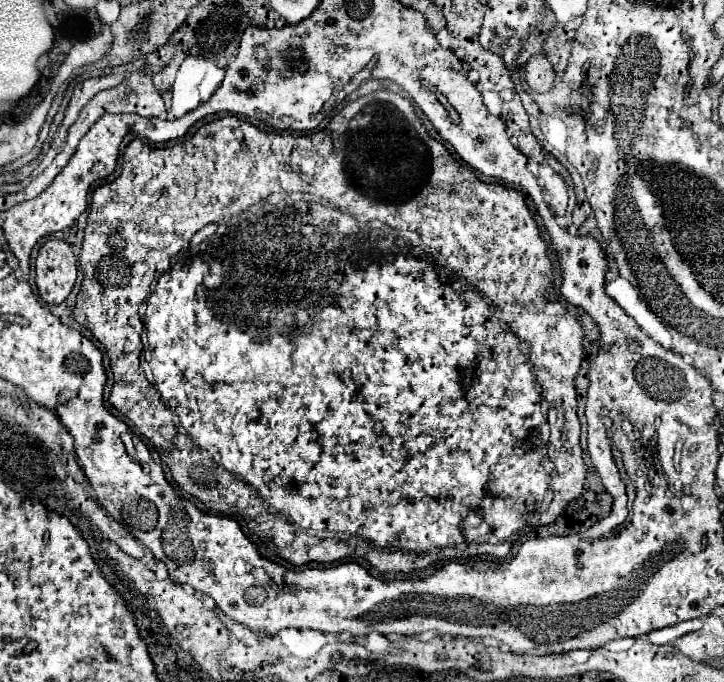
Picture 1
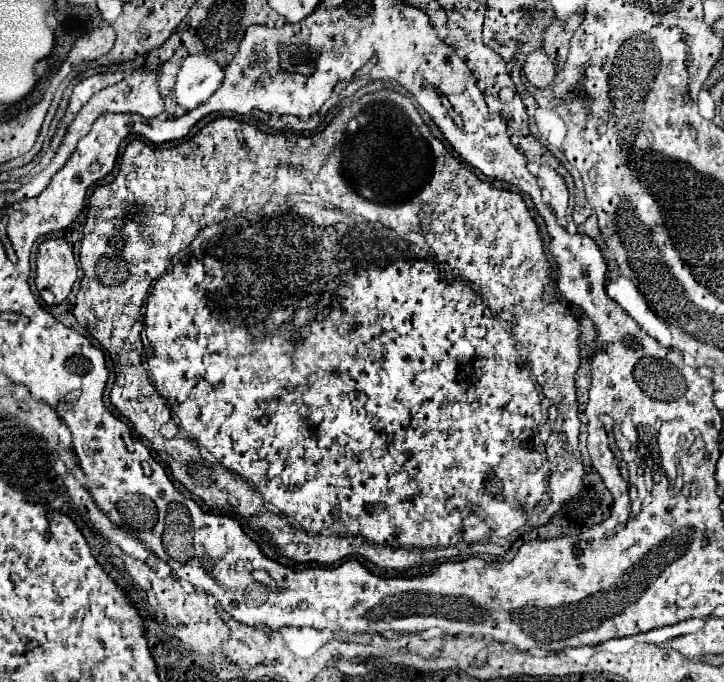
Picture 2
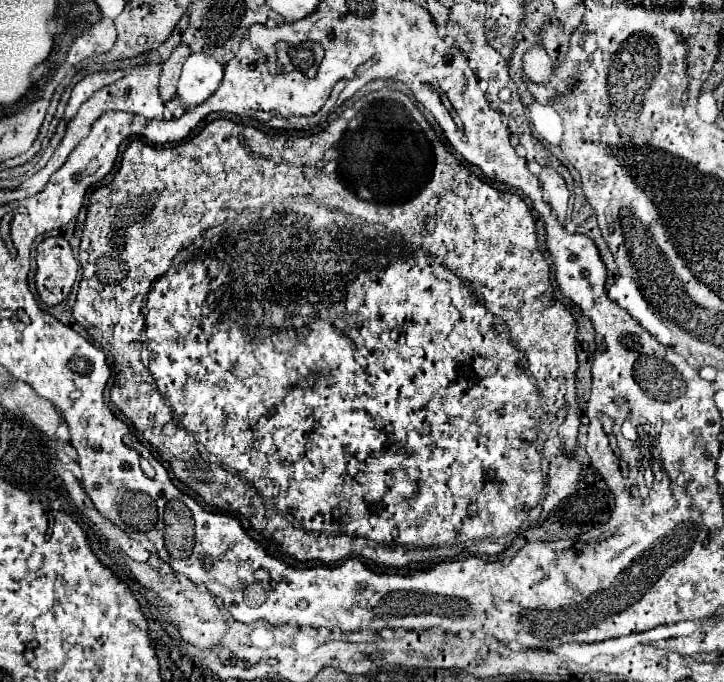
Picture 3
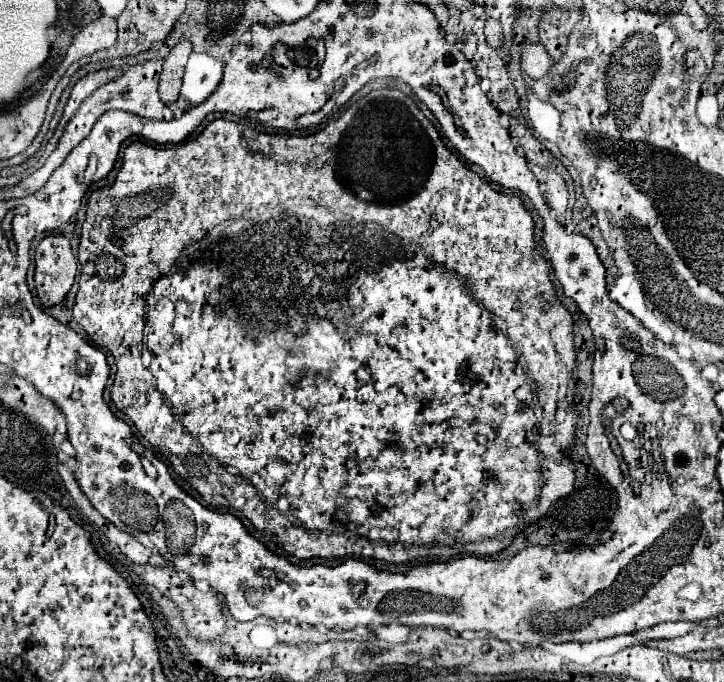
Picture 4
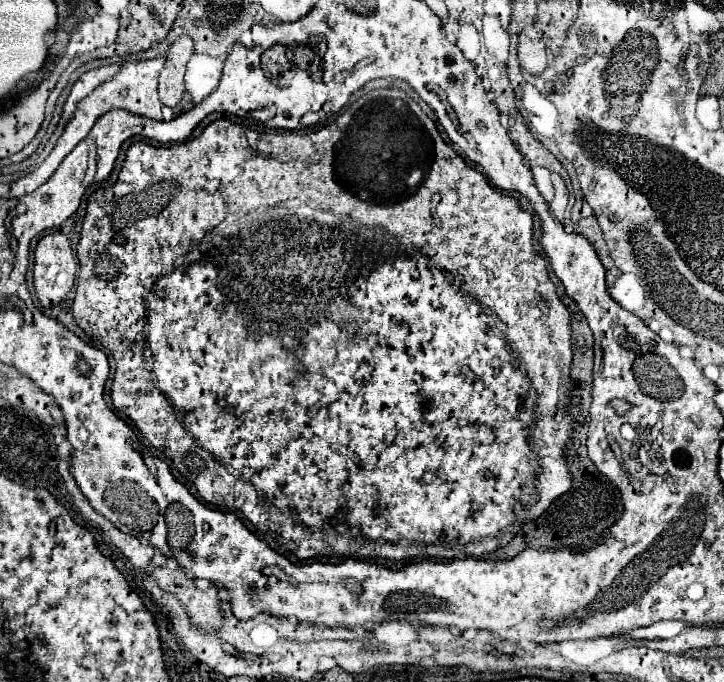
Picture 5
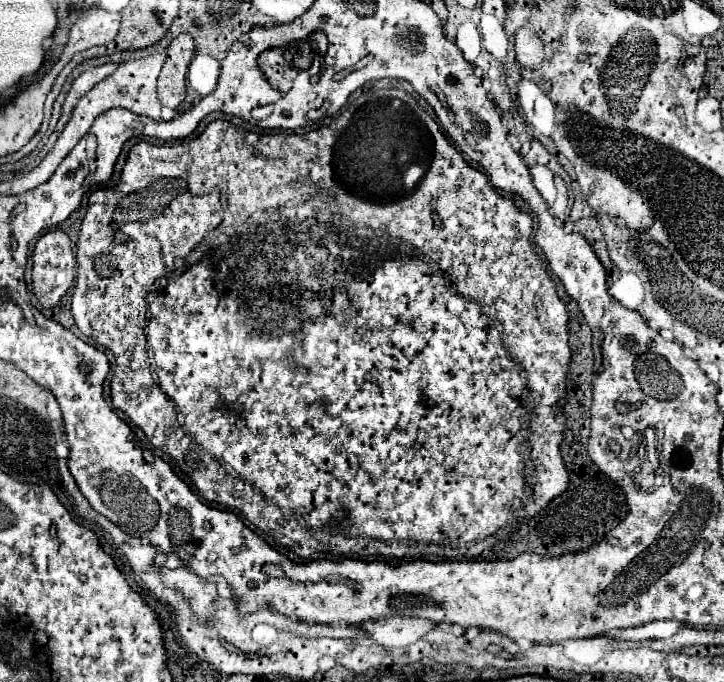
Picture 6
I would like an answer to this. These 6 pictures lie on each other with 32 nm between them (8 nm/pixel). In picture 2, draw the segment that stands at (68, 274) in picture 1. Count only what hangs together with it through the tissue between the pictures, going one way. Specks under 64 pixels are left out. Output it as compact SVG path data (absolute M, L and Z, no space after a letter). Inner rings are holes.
M48 238L36 254L36 288L40 298L52 306L60 304L78 278L78 266L64 238Z

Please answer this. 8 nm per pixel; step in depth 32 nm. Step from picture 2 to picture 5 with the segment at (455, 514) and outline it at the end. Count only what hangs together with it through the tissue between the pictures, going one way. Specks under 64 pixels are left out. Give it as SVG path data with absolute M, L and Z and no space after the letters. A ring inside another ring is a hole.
M386 88L360 96L332 124L316 132L268 134L244 128L230 120L216 120L194 140L172 146L150 146L146 142L132 144L126 152L118 182L110 188L98 188L88 198L80 242L76 246L80 272L72 314L84 334L110 350L116 360L112 380L114 408L124 412L142 430L144 438L172 460L174 468L196 486L198 494L208 504L242 512L256 530L272 530L278 546L284 550L298 558L350 556L362 560L410 560L418 554L442 560L478 558L484 552L496 550L500 542L510 542L522 522L538 518L548 504L552 504L556 496L562 496L572 484L564 460L564 446L572 430L572 417L566 410L572 388L570 314L556 296L556 286L550 280L546 260L534 250L532 216L524 212L512 196L498 194L480 172L470 168L462 156L444 142L432 118L420 118L418 128L392 128L392 124L390 128L384 128L384 114L422 114L422 108L406 92ZM416 166L422 170L422 182L412 186L406 180ZM368 184L372 184L372 192L368 192ZM484 306L496 312L506 330L484 310ZM147 315L150 324L147 324ZM238 472L246 474L246 480L240 480ZM536 480L539 483L534 496ZM314 528L336 534L326 534ZM412 540L416 540L416 544L432 544L432 552L414 552Z

